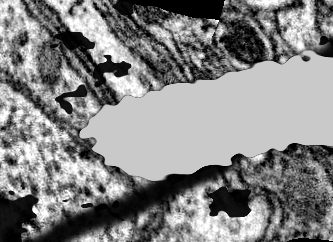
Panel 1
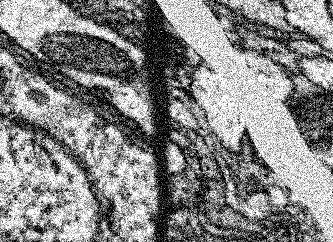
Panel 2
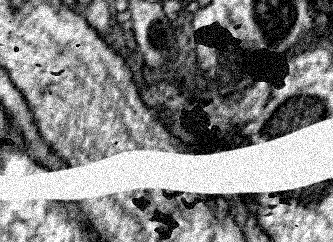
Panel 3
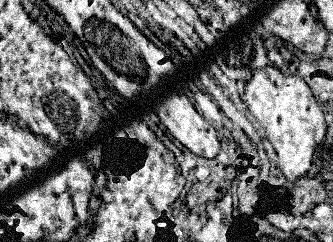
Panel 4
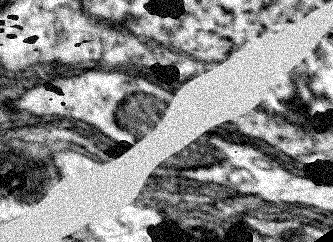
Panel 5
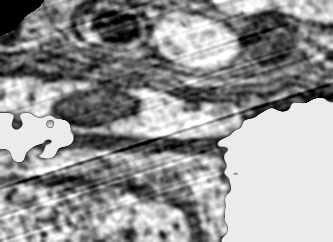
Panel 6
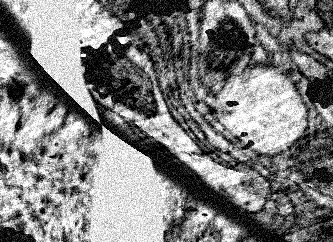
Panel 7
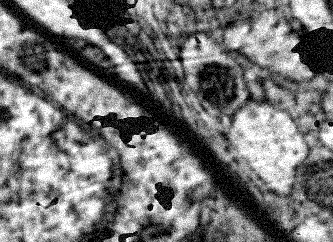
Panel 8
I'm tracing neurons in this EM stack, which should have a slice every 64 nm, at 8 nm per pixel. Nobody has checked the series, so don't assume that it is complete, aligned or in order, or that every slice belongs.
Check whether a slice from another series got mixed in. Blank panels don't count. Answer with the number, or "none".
3

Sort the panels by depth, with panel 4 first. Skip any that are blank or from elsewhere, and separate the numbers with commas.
4, 8, 2, 7, 6, 1, 5

